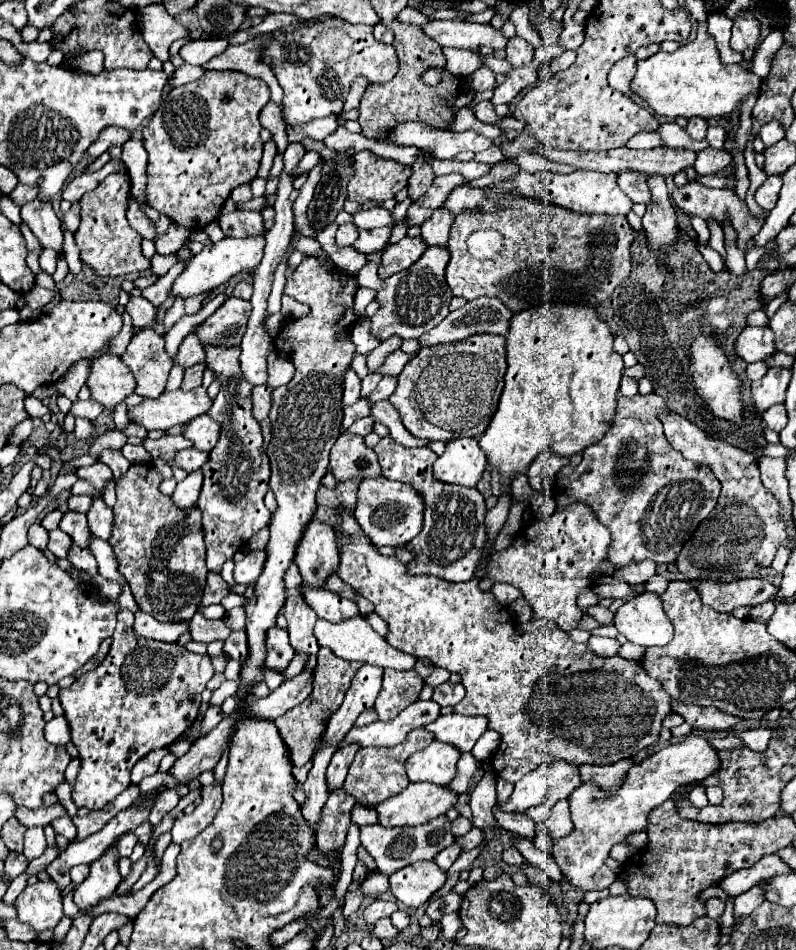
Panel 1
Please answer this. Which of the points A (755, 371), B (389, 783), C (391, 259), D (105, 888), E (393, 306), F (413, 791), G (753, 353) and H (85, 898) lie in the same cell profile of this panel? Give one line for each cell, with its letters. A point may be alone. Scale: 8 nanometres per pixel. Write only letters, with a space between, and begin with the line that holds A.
A
B
C
D H
E
F
G

